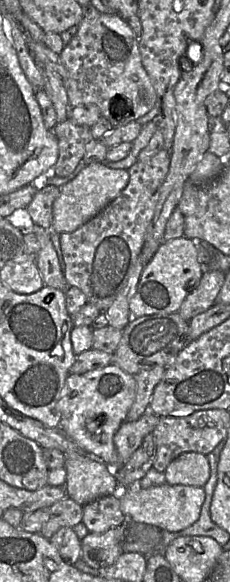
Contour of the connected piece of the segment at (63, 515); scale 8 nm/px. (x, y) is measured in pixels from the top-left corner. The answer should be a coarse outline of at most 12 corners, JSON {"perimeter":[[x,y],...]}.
{"perimeter":[[67,496],[49,508],[40,534],[50,540],[60,528],[82,521],[83,506]]}

